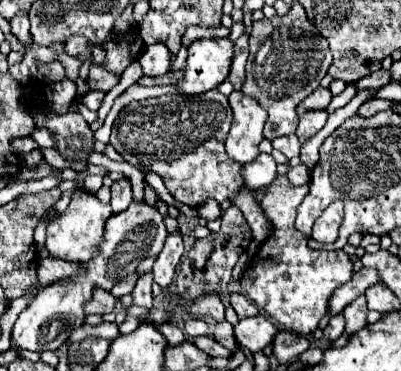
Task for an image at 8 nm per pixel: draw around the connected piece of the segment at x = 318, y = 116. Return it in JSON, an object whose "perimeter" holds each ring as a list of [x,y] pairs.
{"perimeter":[[[309,111],[305,115],[301,115],[299,119],[299,127],[297,127],[297,137],[299,137],[299,143],[305,145],[317,131],[323,129],[325,121],[327,121],[327,111]]]}

